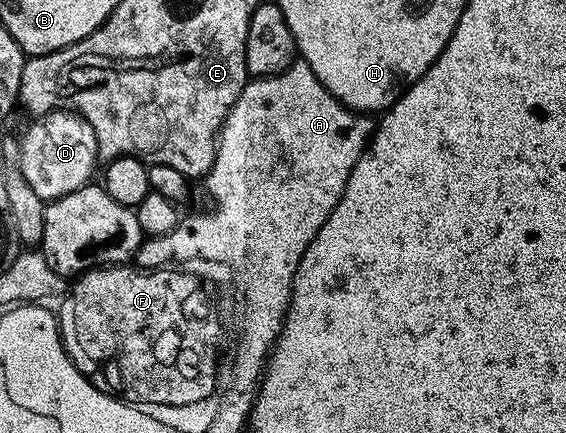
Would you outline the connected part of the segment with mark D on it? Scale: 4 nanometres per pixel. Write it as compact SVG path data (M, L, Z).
M74 110L49 112L34 122L36 124L21 136L19 146L19 165L21 174L25 174L25 182L29 182L45 202L60 200L65 194L73 194L73 190L86 188L94 177L91 175L99 156L93 126Z

